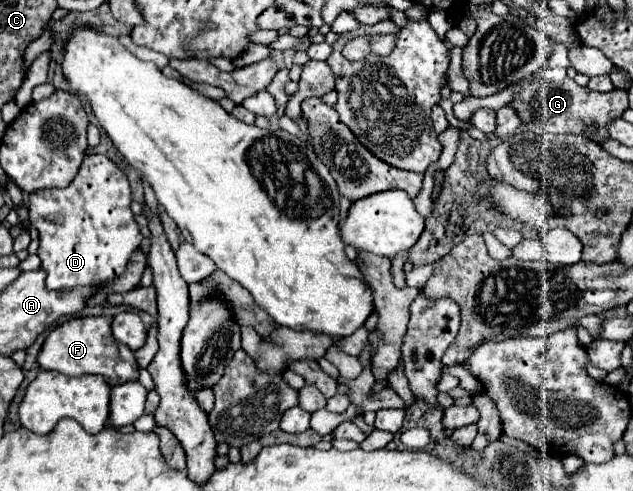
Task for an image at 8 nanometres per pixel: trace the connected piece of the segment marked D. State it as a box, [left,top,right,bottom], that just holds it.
[30,151,144,289]

